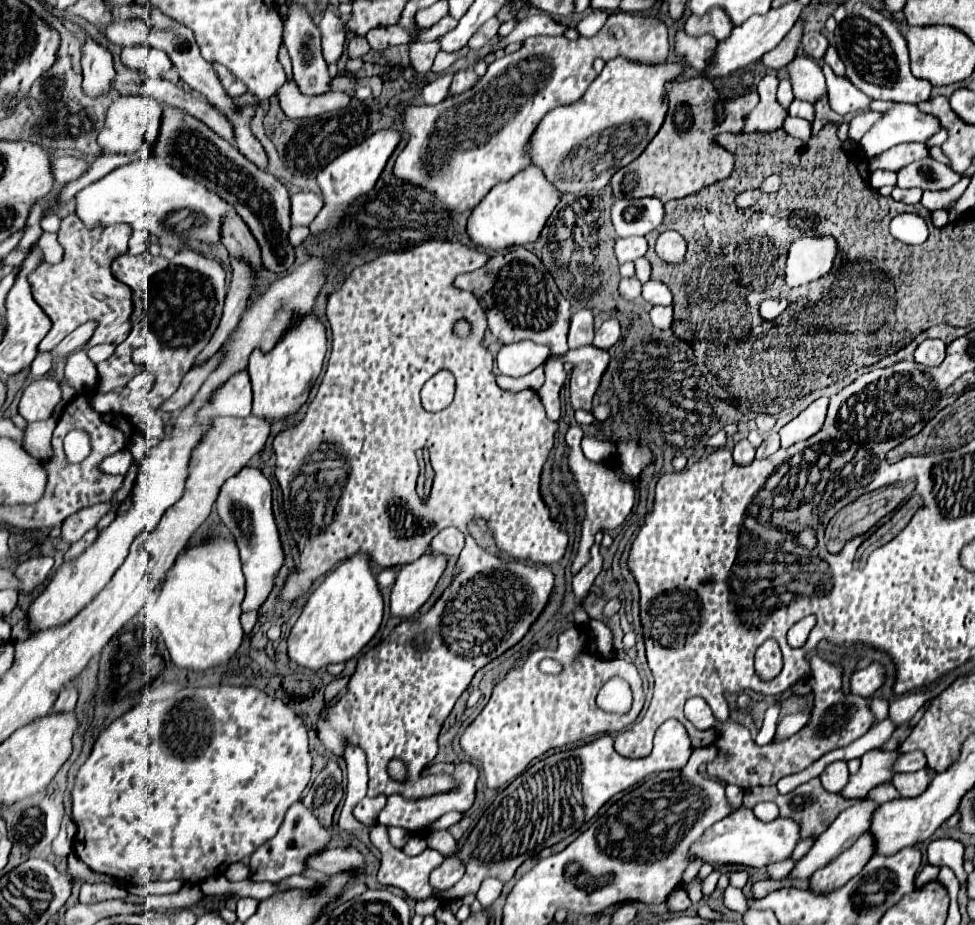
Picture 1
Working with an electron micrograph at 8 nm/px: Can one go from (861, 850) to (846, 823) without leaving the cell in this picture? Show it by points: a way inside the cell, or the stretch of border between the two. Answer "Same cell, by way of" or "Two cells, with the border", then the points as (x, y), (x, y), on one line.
Two cells, with the border (810, 880), (817, 870), (835, 860), (837, 856), (840, 856), (847, 848), (850, 848), (861, 837), (861, 834), (868, 831)

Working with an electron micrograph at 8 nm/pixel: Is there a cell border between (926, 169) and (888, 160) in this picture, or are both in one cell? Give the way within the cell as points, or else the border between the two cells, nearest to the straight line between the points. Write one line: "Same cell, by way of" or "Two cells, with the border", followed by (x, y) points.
Two cells, with the border (897, 172), (901, 170), (901, 168), (904, 168), (905, 166), (912, 164), (913, 162), (921, 161), (927, 158), (932, 158)

